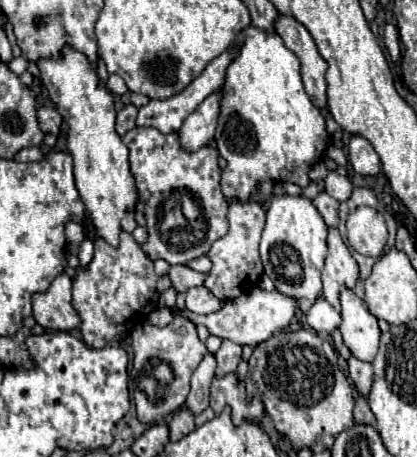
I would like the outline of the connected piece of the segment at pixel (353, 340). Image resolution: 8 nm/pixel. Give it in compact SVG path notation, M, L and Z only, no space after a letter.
M342 292L342 324L340 332L344 344L350 348L352 356L364 362L372 362L378 352L380 328L376 318L362 306L362 300L352 292Z

